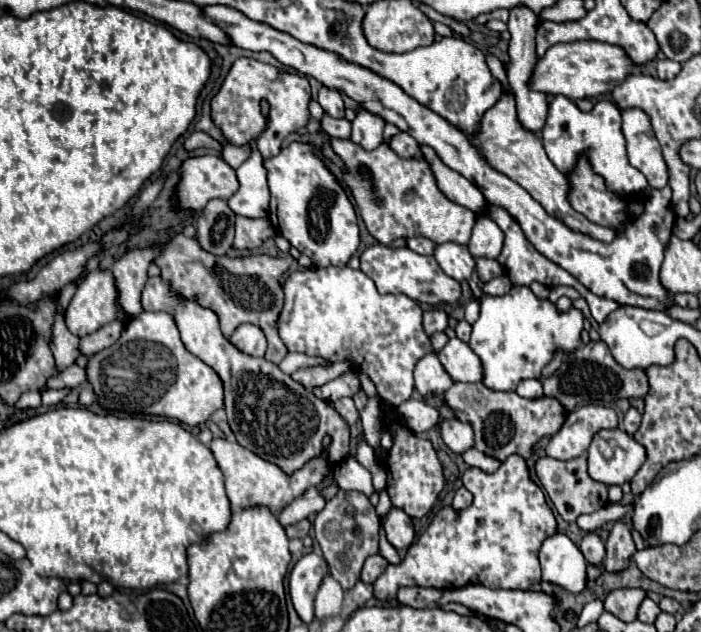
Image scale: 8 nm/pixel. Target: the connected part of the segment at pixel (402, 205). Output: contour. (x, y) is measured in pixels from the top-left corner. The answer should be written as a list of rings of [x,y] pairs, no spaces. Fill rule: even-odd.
[[[334,138],[332,150],[344,160],[346,184],[354,194],[368,232],[380,244],[390,244],[396,238],[412,236],[426,236],[436,244],[468,244],[476,214],[448,200],[440,192],[430,162],[426,158],[402,158],[392,152],[386,142],[382,142],[374,150],[364,150],[352,140]]]

